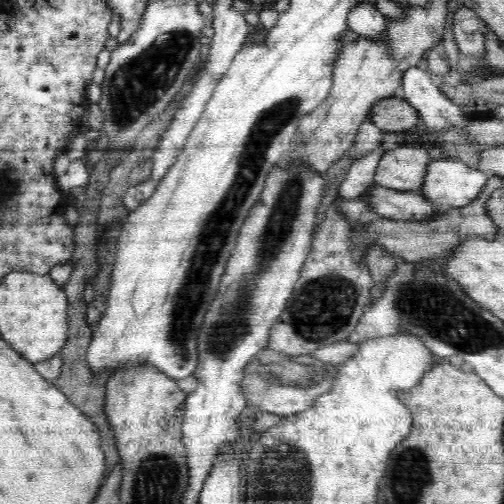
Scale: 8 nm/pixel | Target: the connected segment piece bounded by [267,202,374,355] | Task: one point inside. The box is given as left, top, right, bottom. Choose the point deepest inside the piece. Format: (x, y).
(331, 282)

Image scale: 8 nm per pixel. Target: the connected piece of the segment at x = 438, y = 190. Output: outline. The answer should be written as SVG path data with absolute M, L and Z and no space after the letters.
M440 158L425 169L420 192L437 208L462 207L480 196L487 180L469 160Z

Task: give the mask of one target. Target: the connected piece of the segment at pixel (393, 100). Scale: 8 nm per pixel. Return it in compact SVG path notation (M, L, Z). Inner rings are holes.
M392 96L380 100L368 114L369 122L376 125L383 132L401 132L419 125L421 118L404 99Z

